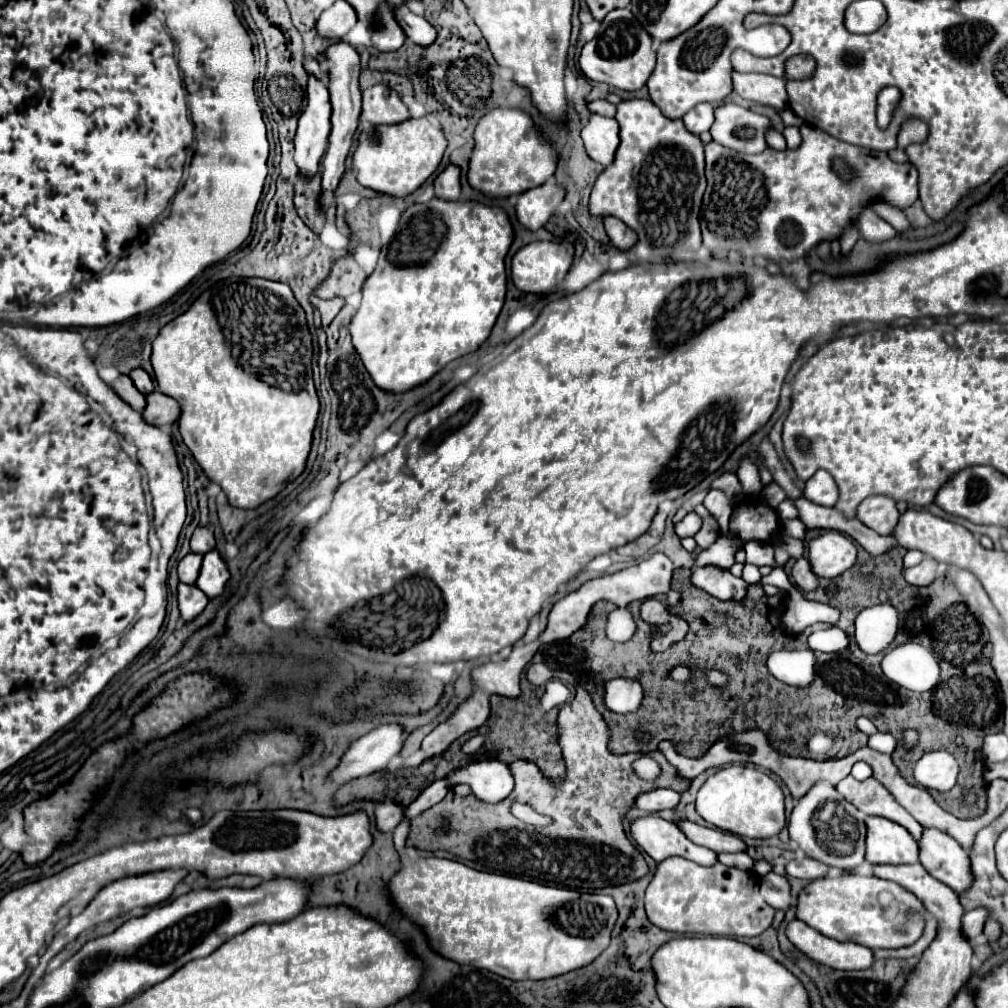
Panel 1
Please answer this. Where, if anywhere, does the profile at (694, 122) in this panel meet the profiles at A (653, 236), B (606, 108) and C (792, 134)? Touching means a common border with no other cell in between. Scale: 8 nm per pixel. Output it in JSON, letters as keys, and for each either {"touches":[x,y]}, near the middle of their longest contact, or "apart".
{"A":{"touches":[689,131]},"B":"apart","C":"apart"}

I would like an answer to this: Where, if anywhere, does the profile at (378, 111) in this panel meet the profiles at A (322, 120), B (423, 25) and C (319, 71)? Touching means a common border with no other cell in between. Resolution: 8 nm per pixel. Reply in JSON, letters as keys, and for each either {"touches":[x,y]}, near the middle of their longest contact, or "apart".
{"A":"apart","B":"apart","C":"apart"}

